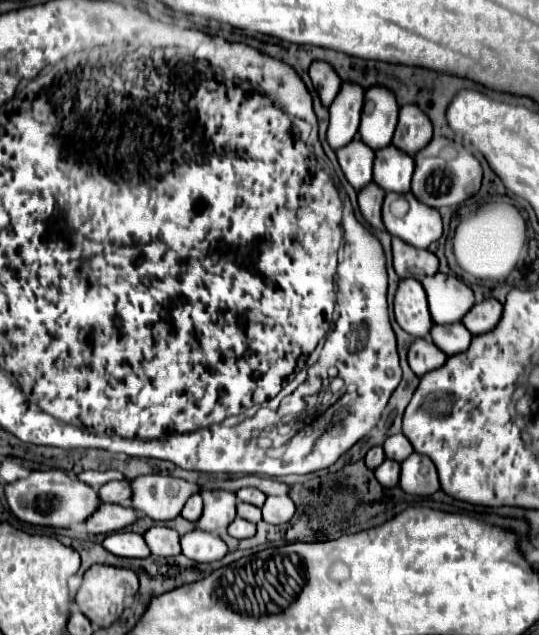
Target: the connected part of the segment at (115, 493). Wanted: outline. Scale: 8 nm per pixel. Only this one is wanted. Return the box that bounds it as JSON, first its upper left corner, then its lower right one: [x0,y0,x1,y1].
[98,481,130,505]

